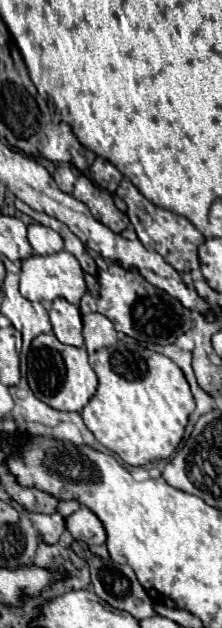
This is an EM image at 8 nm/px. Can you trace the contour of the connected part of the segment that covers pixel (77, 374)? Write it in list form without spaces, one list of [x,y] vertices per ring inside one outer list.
[[[42,334],[32,340],[28,352],[28,384],[38,400],[62,412],[80,412],[88,400],[94,396],[98,378],[88,364],[88,354],[84,348],[66,346],[58,342],[52,334]]]

